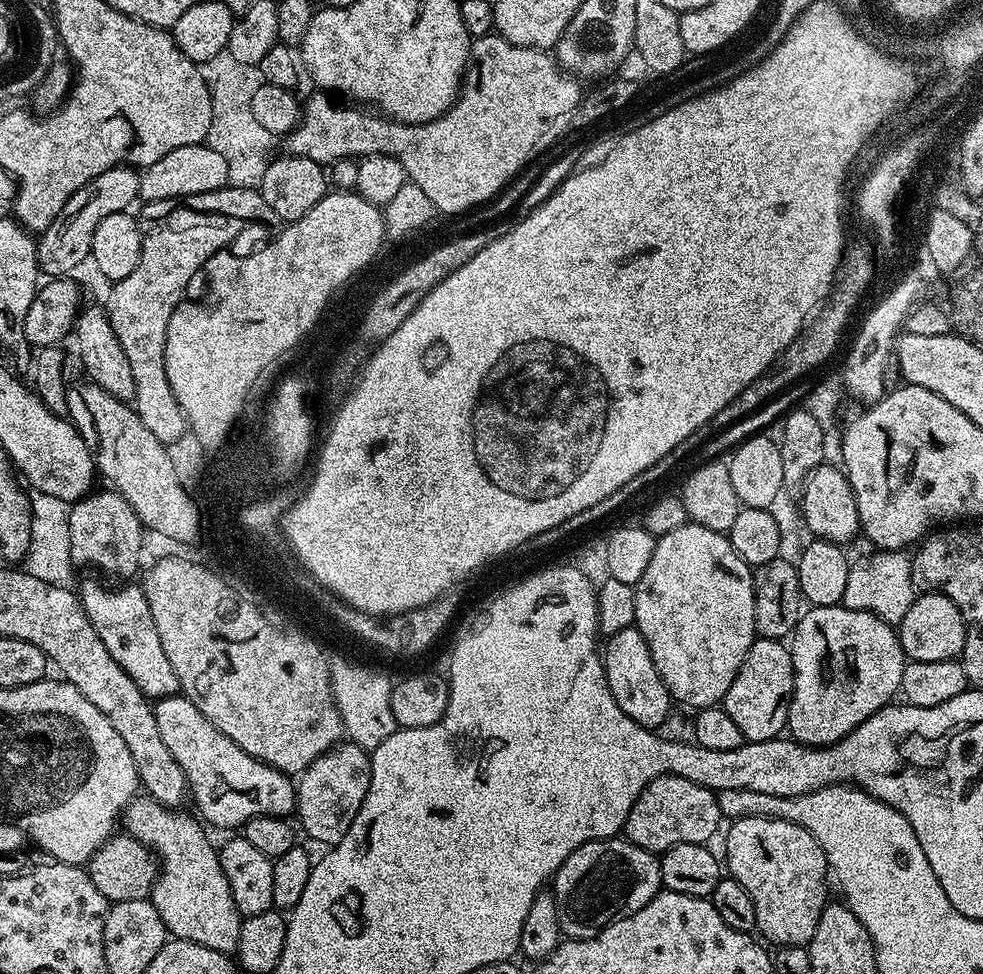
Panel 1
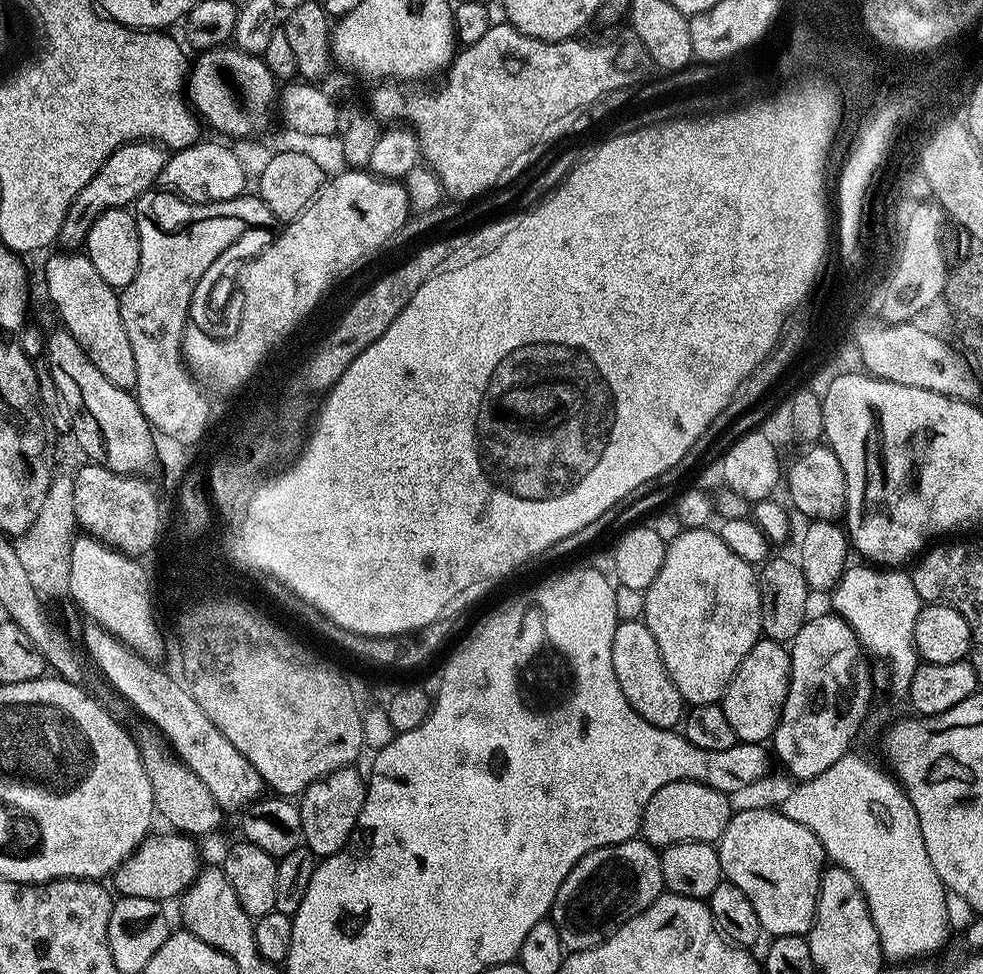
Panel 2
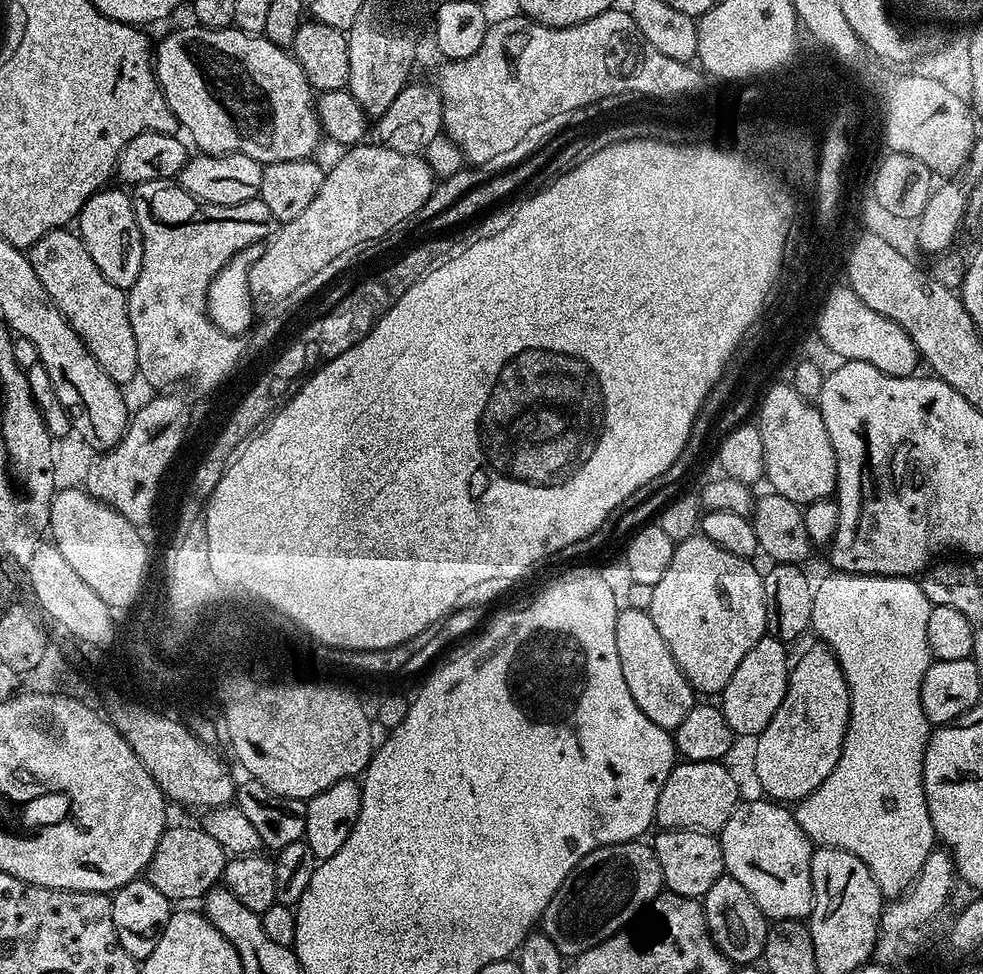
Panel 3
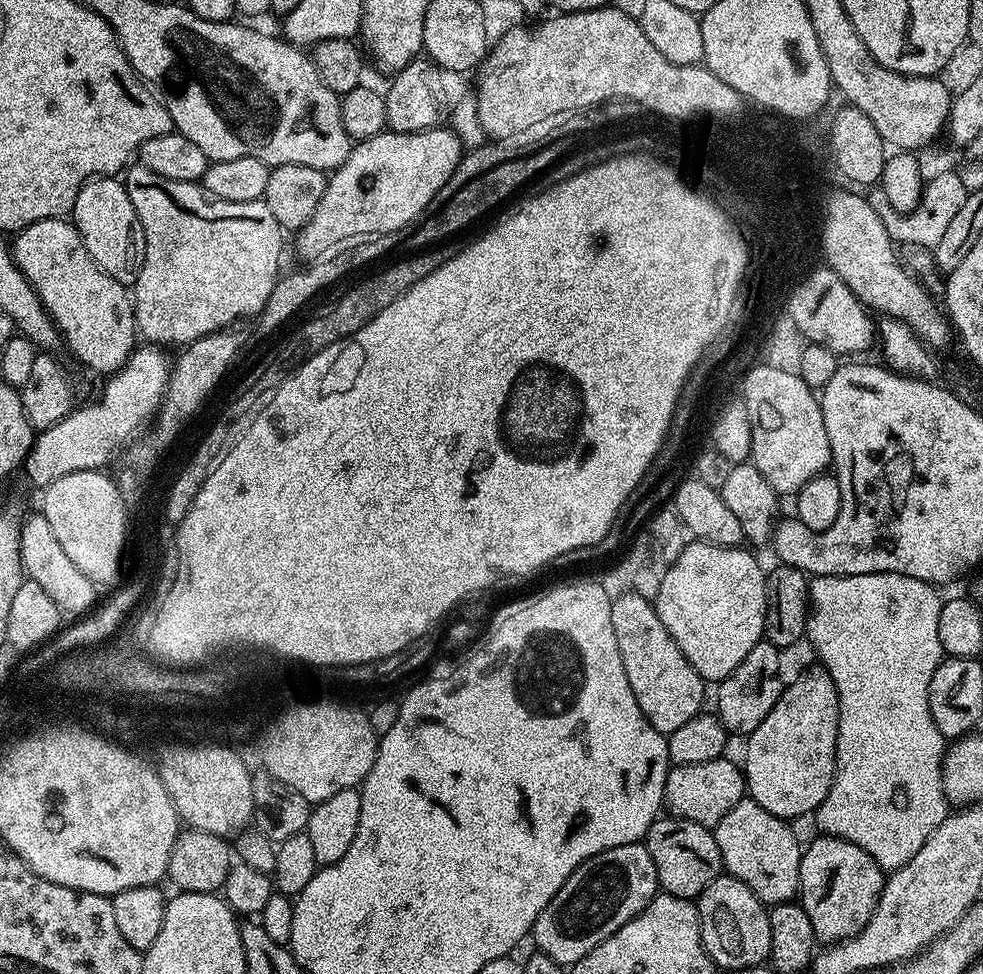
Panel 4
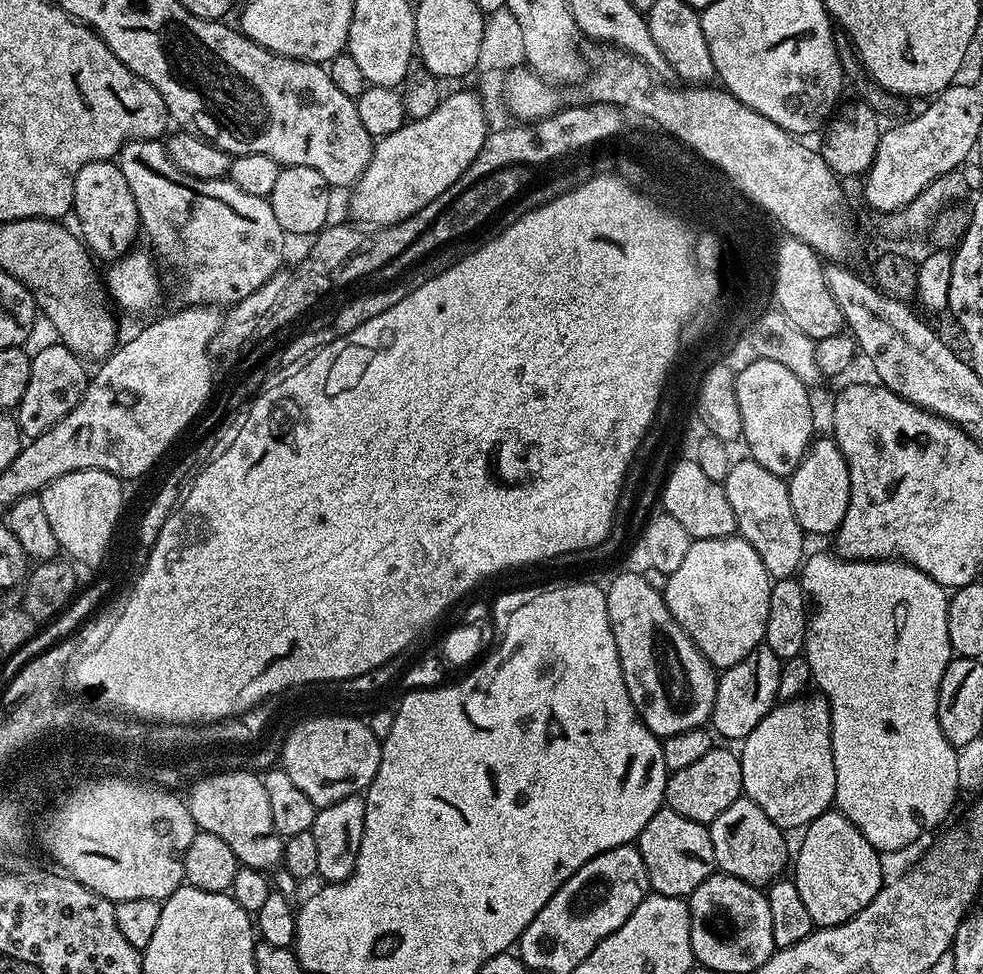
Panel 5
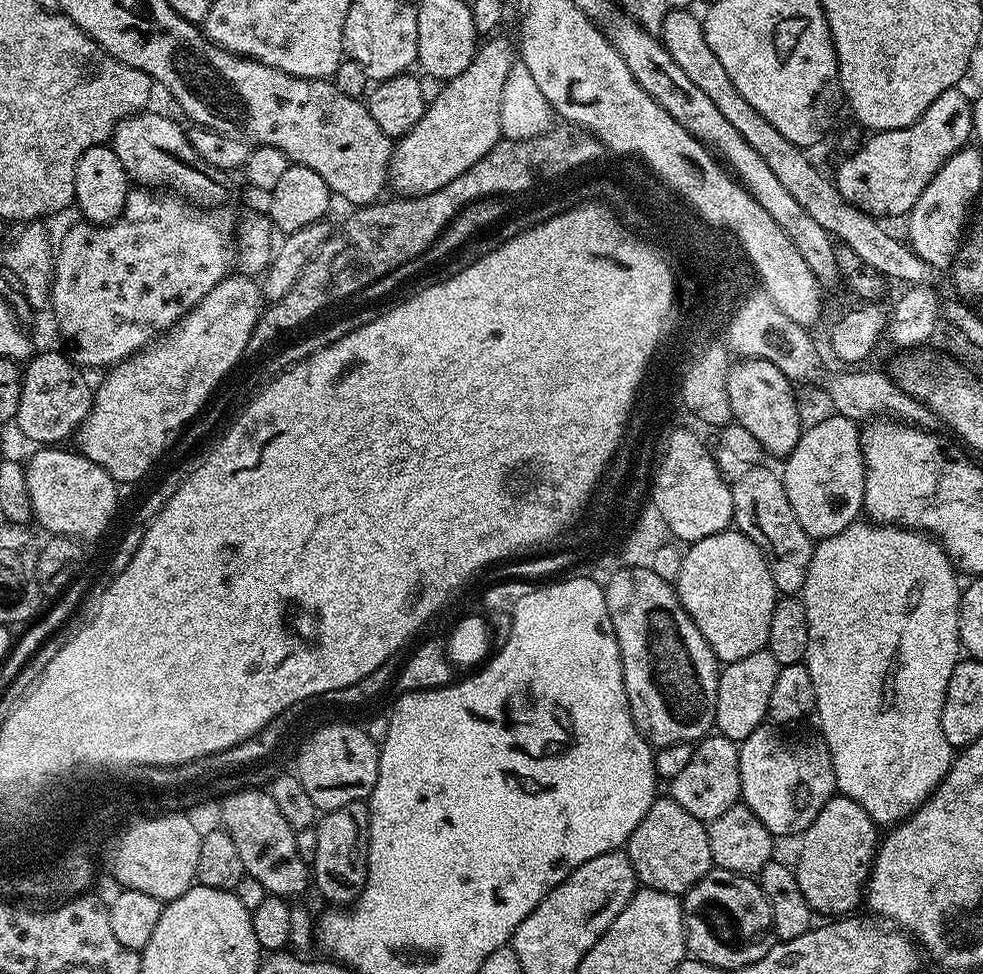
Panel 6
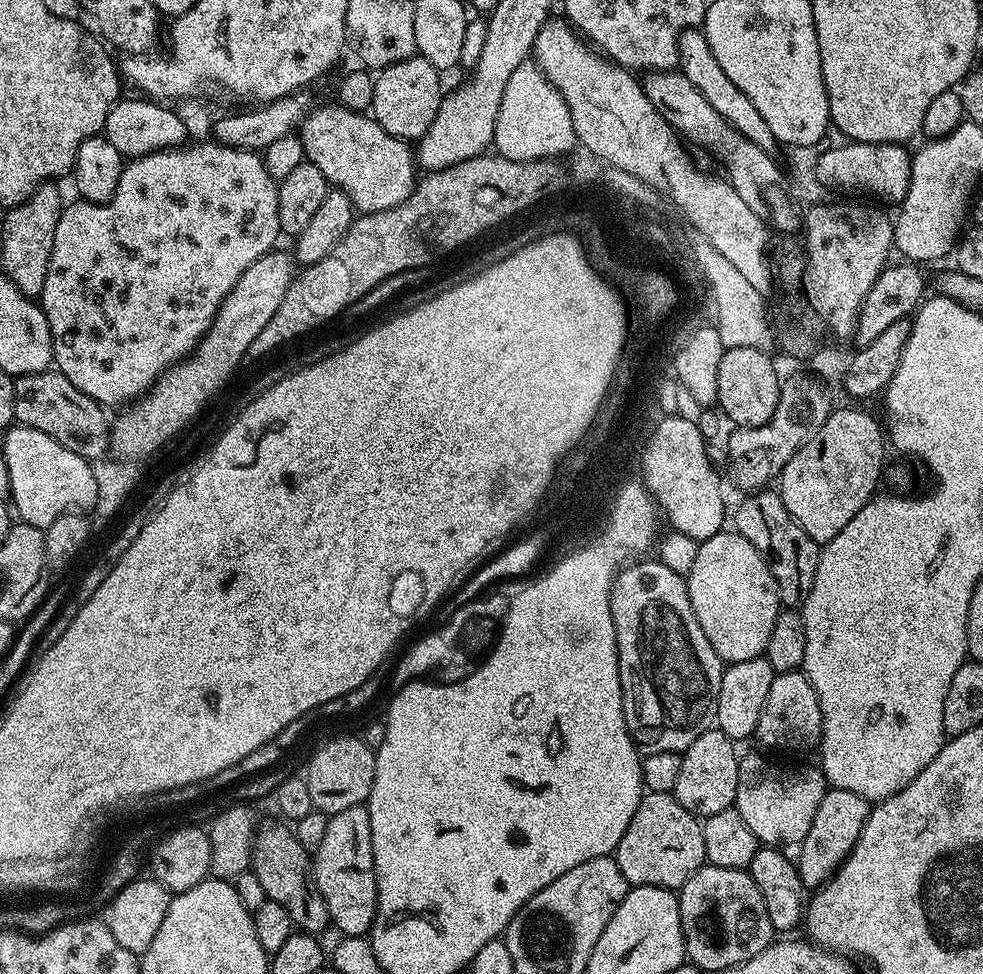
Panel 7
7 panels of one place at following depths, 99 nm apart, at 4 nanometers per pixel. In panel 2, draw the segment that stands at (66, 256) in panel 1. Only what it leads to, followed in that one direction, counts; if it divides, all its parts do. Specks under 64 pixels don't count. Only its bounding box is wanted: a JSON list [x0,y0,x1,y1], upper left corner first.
[59,140,169,250]

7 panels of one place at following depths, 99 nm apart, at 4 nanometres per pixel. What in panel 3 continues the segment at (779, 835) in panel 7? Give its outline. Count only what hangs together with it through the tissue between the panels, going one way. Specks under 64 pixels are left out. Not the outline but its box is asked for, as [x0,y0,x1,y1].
[752,648,850,802]

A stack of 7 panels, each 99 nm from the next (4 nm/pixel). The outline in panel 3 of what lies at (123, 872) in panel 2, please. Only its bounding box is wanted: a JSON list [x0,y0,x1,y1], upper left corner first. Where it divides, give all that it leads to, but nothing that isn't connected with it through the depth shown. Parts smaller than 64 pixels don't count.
[146,826,226,902]

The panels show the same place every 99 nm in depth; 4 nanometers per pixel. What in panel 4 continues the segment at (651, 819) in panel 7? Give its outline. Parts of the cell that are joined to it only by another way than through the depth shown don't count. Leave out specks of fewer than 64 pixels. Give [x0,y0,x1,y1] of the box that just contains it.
[646,814,724,900]

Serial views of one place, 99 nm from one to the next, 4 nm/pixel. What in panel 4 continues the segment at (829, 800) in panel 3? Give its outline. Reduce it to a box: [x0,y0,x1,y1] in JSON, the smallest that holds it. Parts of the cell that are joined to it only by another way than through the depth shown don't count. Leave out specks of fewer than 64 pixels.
[806,572,950,870]

